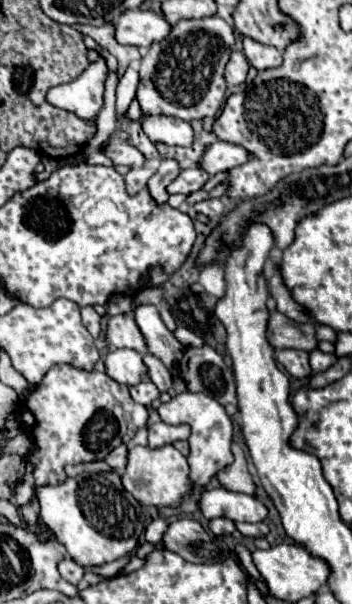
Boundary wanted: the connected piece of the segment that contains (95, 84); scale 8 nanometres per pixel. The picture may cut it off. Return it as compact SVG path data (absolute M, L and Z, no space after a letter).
M99 56L73 82L49 88L47 102L61 110L71 110L79 118L95 120L103 106L103 84L109 74L105 58Z

